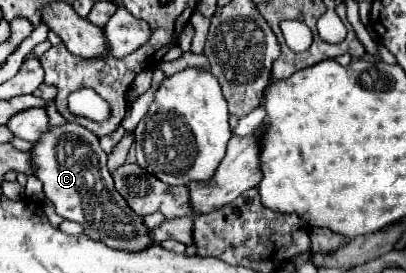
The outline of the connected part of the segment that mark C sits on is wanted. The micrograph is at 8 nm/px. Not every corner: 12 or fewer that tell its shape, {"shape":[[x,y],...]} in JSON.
{"shape":[[49,126],[31,166],[57,214],[131,252],[151,244],[99,138]]}

